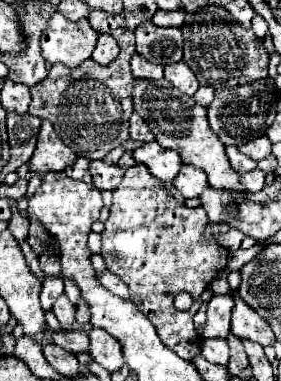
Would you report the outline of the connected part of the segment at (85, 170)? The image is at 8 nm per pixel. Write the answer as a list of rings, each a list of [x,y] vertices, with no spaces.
[[[77,159],[75,165],[71,165],[71,167],[65,169],[65,173],[69,177],[73,177],[73,179],[79,179],[79,181],[87,183],[87,185],[93,185],[93,177],[89,173],[89,159]]]

